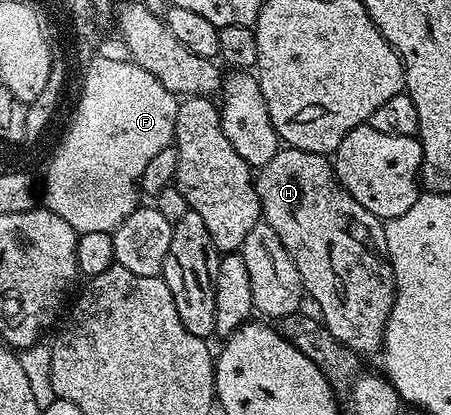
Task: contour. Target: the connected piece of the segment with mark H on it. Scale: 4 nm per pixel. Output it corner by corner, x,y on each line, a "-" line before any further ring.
284,146
268,164
258,168
254,176
261,208
262,222
268,223
281,237
281,245
289,249
297,273
301,273
303,290
319,306
321,320
337,337
337,341
366,357
383,346
383,330
395,300
395,278
385,245
384,220
378,219
365,205
357,205
355,198
339,184
332,160
326,155
309,153
296,147

